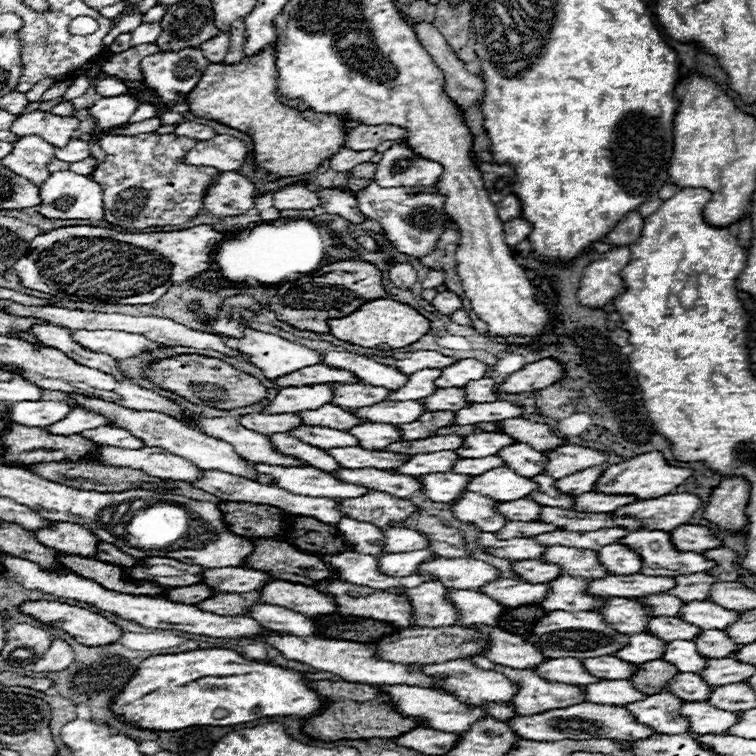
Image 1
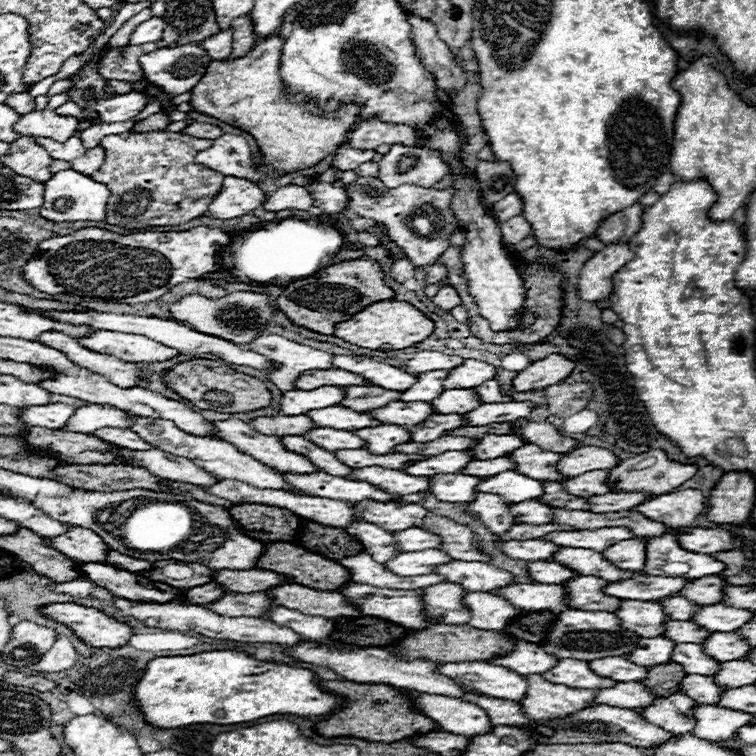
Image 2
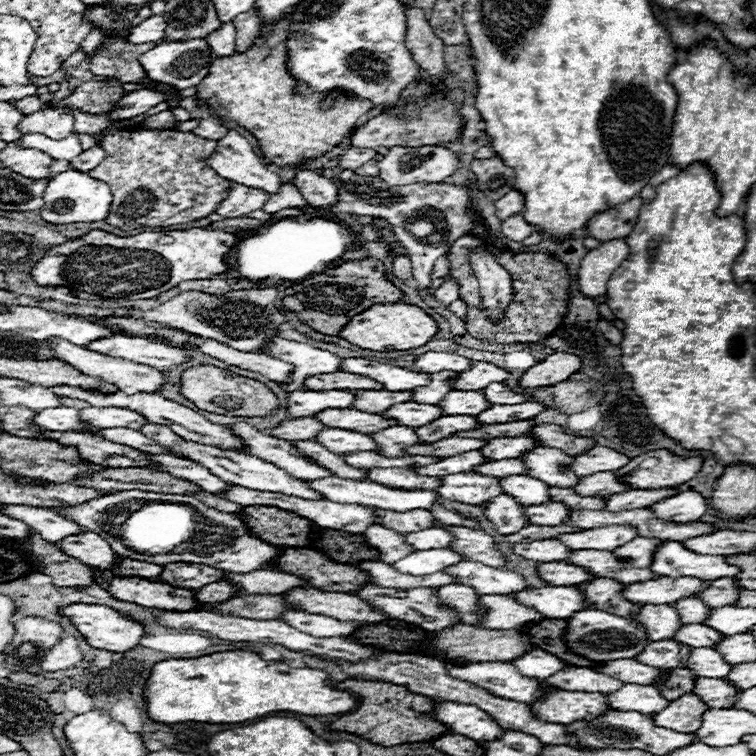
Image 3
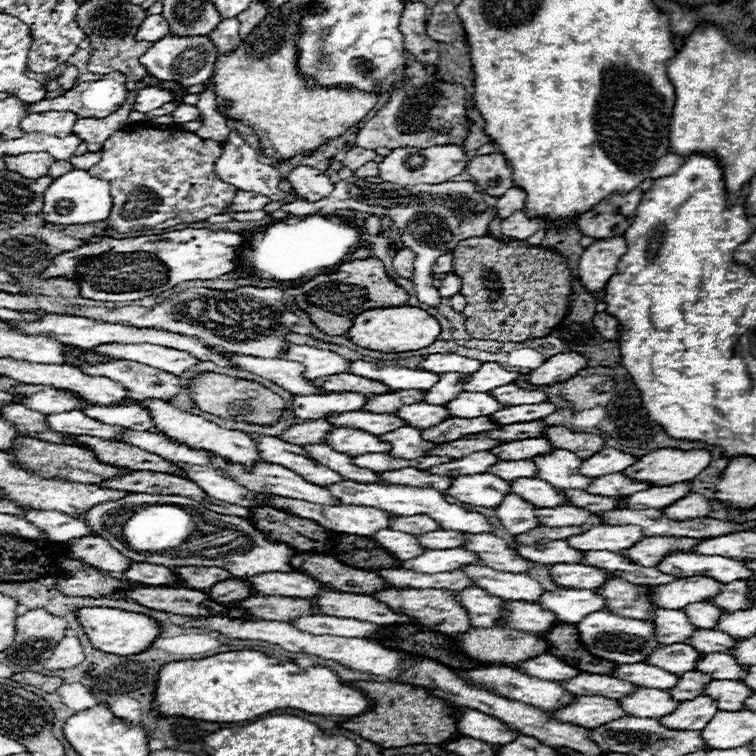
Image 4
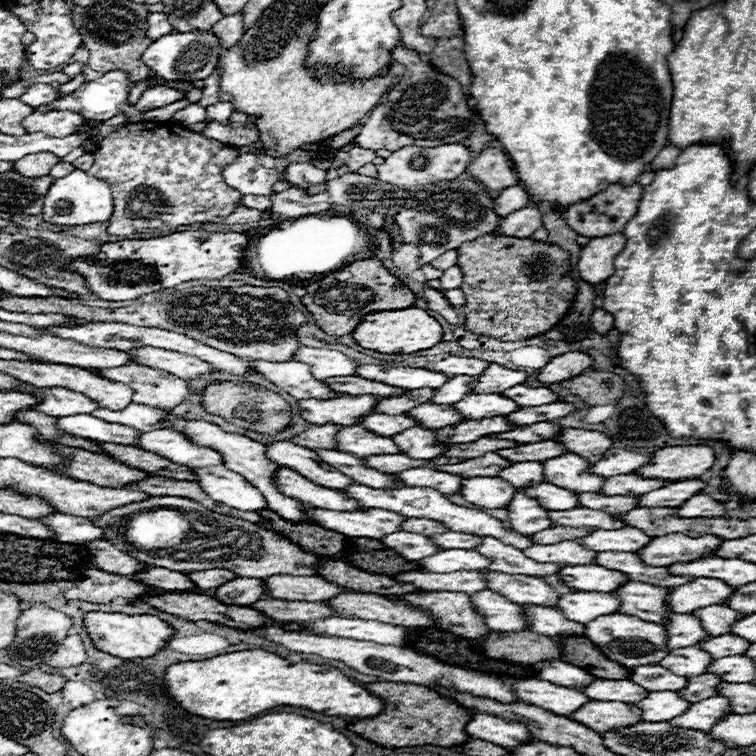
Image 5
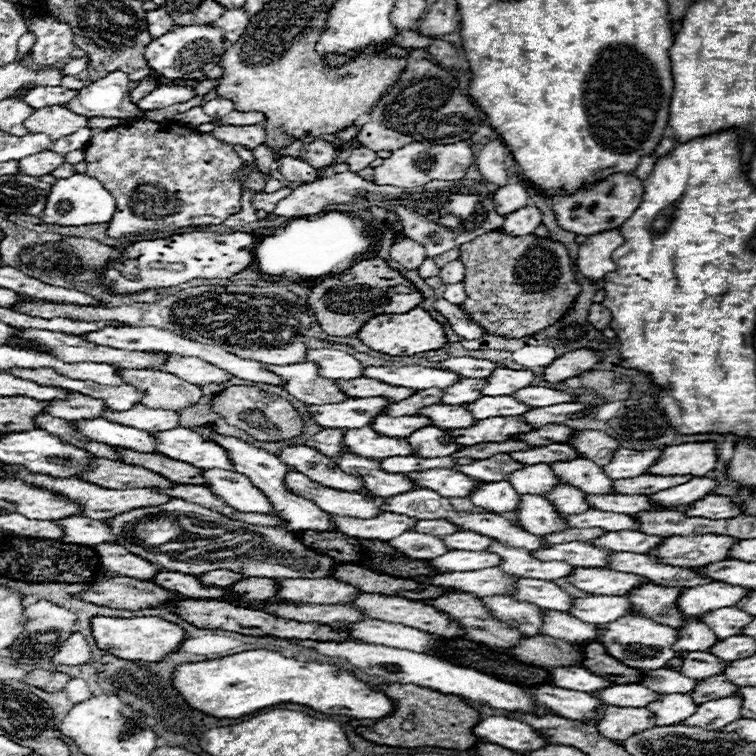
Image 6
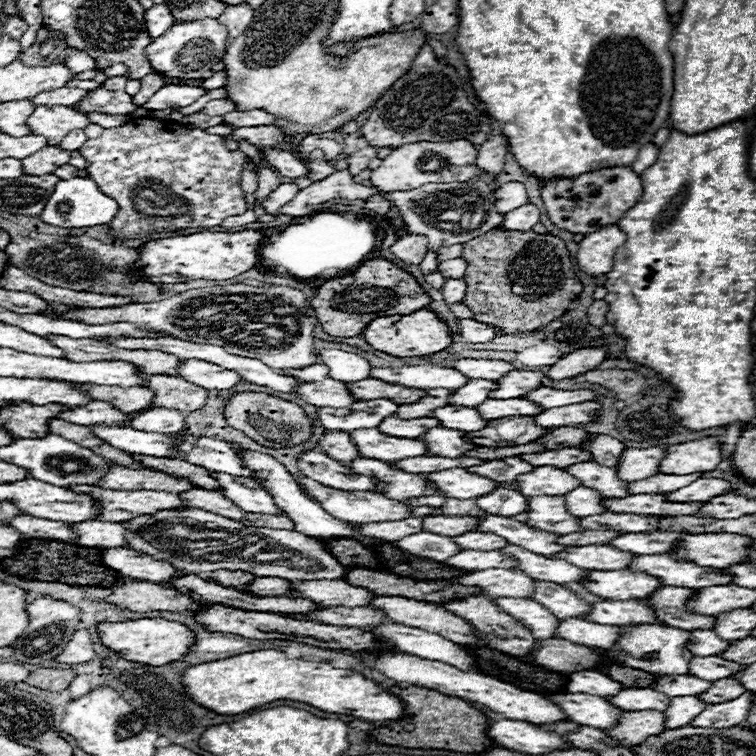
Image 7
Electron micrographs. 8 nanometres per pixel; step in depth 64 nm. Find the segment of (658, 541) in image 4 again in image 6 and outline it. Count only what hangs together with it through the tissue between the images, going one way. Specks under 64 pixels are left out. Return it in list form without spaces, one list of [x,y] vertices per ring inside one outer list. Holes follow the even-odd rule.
[[[700,534],[700,536],[670,536],[660,550],[652,550],[656,558],[672,566],[706,566],[712,562],[728,560],[728,552],[736,538],[722,534]]]

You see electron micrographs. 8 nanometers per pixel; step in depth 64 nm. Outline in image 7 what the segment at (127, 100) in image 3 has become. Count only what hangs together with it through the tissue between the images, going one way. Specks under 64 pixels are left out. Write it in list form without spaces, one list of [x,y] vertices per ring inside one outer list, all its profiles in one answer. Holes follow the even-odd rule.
[[[168,84],[160,88],[144,106],[148,110],[166,110],[166,108],[182,108],[196,102],[200,96],[208,94],[202,86],[174,86]]]

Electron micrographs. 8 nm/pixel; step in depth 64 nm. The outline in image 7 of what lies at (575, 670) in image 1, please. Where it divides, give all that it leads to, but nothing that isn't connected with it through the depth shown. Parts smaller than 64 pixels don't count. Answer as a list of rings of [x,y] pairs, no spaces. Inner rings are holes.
[[[626,688],[608,700],[622,710],[658,710],[658,712],[664,712],[670,706],[670,698],[666,694],[660,694],[658,690],[652,690],[652,688],[648,688],[648,690]]]

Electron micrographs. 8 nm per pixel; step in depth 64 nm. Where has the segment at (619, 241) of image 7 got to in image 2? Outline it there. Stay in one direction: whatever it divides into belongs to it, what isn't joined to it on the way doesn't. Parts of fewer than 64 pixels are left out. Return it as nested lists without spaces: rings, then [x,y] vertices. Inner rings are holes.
[[[626,242],[606,244],[600,252],[582,266],[578,280],[578,294],[586,302],[598,302],[612,292],[612,274],[616,274],[626,262],[632,260],[632,252]]]

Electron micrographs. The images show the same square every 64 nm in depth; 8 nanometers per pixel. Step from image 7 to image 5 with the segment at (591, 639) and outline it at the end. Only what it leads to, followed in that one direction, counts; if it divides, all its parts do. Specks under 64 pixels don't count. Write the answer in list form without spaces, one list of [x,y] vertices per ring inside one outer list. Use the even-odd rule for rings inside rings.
[[[526,606],[526,612],[528,612],[528,618],[532,618],[532,632],[536,634],[548,634],[552,638],[586,634],[584,624],[568,620],[560,610],[544,608],[544,606]]]

